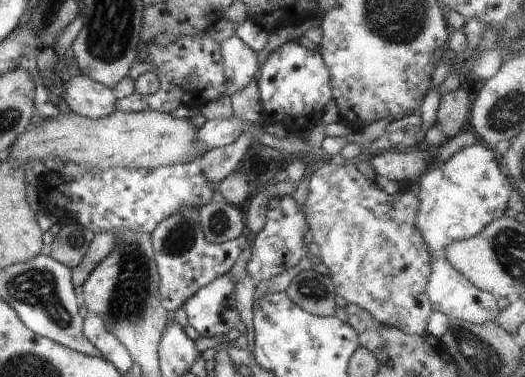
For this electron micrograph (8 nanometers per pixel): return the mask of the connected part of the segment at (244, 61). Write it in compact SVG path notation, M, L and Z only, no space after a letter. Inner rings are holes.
M237 36L225 39L220 46L226 77L226 93L230 96L245 89L251 79L259 74L259 59Z

